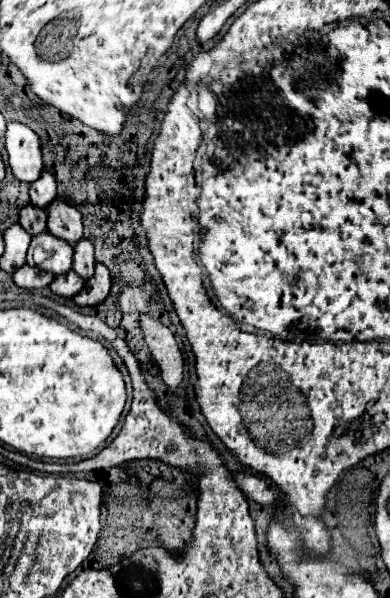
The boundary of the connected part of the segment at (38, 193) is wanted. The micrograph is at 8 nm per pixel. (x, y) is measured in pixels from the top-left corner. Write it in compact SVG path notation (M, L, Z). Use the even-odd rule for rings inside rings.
M42 172L40 180L30 184L30 202L36 208L46 208L56 198L56 178L50 172Z

